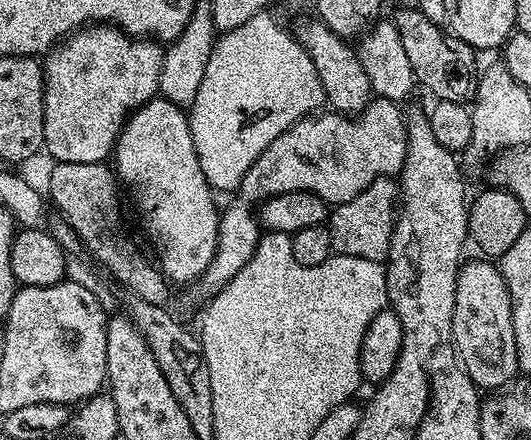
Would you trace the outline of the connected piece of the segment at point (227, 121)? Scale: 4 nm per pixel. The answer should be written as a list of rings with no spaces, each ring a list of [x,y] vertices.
[[[269,16],[252,17],[243,27],[222,32],[216,38],[203,81],[199,84],[194,101],[187,107],[195,155],[199,159],[199,167],[203,167],[209,188],[214,191],[240,190],[241,180],[259,155],[263,155],[263,151],[267,151],[267,147],[271,147],[271,143],[275,143],[275,139],[279,139],[279,135],[283,135],[283,131],[290,129],[296,121],[316,114],[325,101],[315,63],[311,63],[296,36]]]

